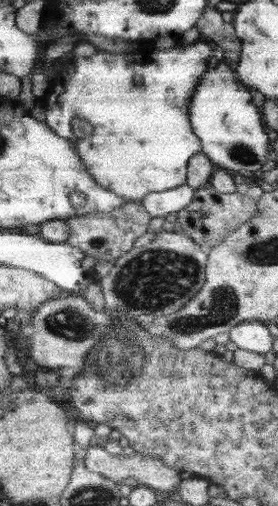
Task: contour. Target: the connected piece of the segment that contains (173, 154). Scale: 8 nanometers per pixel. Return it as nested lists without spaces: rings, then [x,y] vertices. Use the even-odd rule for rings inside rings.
[[[199,38],[196,43],[181,43],[174,49],[142,51],[139,48],[131,52],[108,52],[95,54],[91,58],[74,57],[75,67],[69,74],[69,68],[54,78],[52,92],[43,103],[49,125],[63,137],[69,137],[70,122],[75,117],[83,117],[94,125],[94,133],[77,139],[83,161],[93,173],[93,177],[127,199],[144,202],[151,192],[165,192],[188,184],[189,167],[192,158],[204,152],[201,137],[195,132],[191,119],[193,98],[201,86],[201,78],[209,72],[209,60],[215,56],[215,45]],[[142,76],[143,86],[137,86],[137,77]]]

